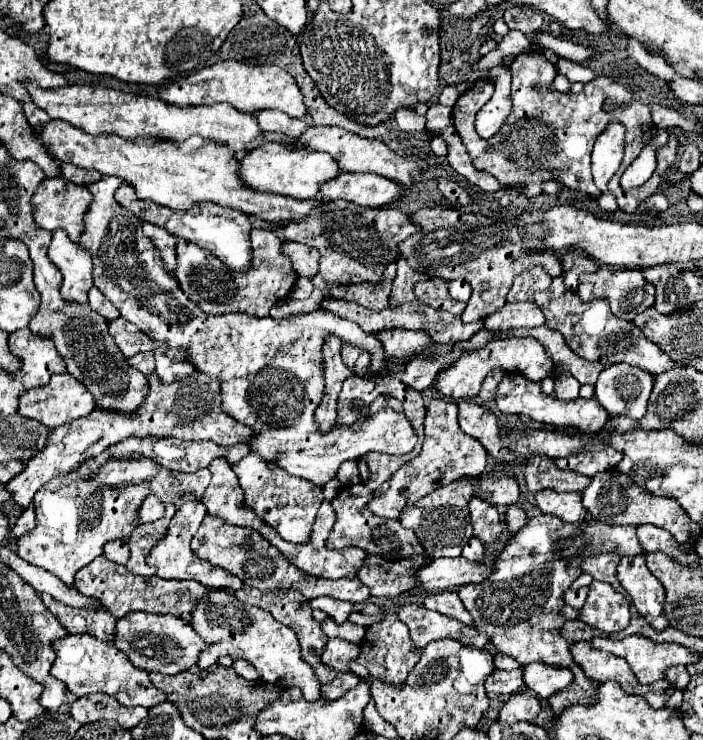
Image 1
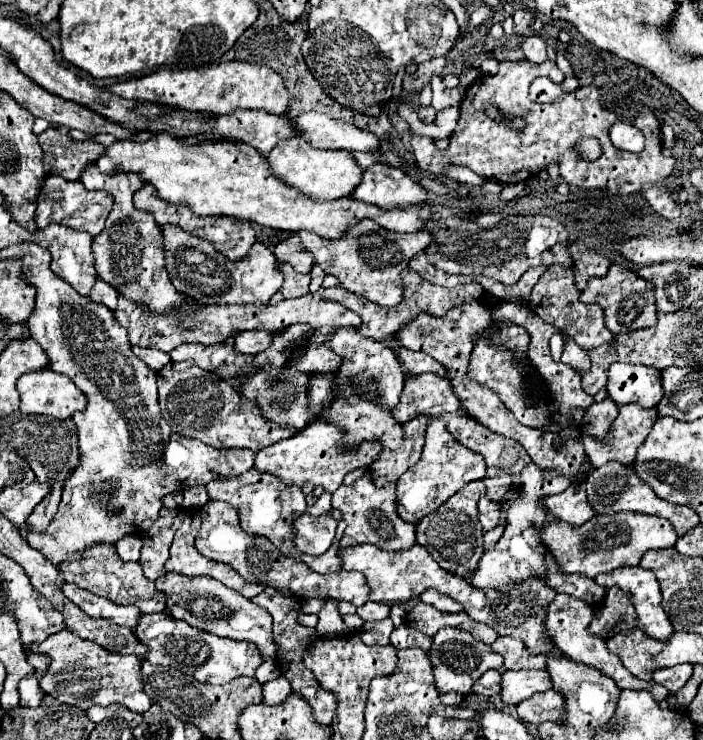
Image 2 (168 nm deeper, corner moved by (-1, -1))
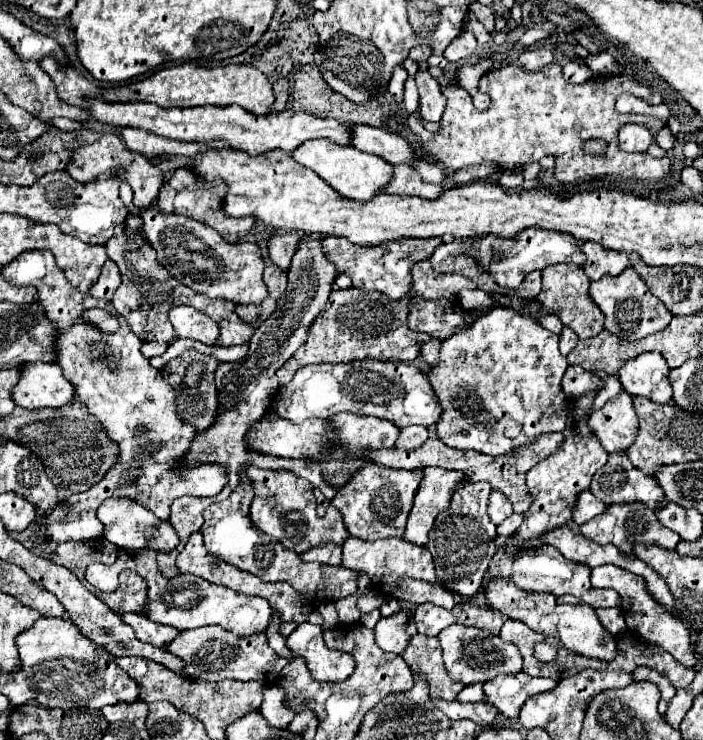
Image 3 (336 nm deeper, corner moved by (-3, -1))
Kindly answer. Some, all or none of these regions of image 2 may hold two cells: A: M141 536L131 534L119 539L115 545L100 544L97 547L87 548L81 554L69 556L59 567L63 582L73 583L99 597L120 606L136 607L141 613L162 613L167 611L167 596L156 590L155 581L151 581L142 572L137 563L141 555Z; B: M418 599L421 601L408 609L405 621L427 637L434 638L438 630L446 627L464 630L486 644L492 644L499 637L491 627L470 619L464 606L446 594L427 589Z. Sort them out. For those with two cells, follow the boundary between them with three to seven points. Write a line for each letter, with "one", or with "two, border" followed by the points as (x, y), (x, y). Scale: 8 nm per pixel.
A: two, border (115, 545), (115, 551), (122, 560), (136, 562)
B: two, border (420, 601), (431, 604), (444, 612), (463, 612)

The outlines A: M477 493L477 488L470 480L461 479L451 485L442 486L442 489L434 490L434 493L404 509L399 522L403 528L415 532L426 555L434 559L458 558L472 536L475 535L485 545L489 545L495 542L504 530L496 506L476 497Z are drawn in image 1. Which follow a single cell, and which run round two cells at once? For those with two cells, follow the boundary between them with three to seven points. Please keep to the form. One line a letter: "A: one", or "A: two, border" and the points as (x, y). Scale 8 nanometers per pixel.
A: two, border (475, 497), (467, 504), (474, 534)

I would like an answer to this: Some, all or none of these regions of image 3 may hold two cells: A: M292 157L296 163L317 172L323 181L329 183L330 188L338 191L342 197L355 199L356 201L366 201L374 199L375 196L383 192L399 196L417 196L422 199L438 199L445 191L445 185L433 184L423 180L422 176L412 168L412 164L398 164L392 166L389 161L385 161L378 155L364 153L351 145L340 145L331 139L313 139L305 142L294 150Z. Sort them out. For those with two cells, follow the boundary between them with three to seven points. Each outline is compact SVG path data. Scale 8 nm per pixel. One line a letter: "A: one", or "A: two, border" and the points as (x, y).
A: two, border (393, 166), (389, 182), (382, 189), (383, 191)

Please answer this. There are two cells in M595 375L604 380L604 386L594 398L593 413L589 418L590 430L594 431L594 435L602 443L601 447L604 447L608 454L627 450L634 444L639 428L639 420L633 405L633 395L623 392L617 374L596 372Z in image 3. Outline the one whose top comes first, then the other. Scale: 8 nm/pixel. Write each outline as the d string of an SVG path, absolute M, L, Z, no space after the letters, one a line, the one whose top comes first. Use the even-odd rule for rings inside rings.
M596 372L595 375L604 380L603 389L598 393L598 395L596 395L596 398L594 398L593 410L598 410L602 409L602 407L604 407L606 402L610 401L610 399L613 399L613 397L617 397L618 394L623 393L623 388L619 382L617 374Z
M627 392L610 399L602 409L593 410L589 418L590 430L608 454L630 448L638 435L638 424L633 395Z

